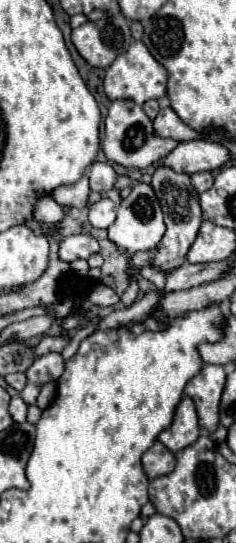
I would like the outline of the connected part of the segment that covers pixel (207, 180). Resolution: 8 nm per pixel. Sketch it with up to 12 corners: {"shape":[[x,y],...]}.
{"shape":[[209,171],[191,175],[191,183],[199,193],[207,191],[213,183]]}

